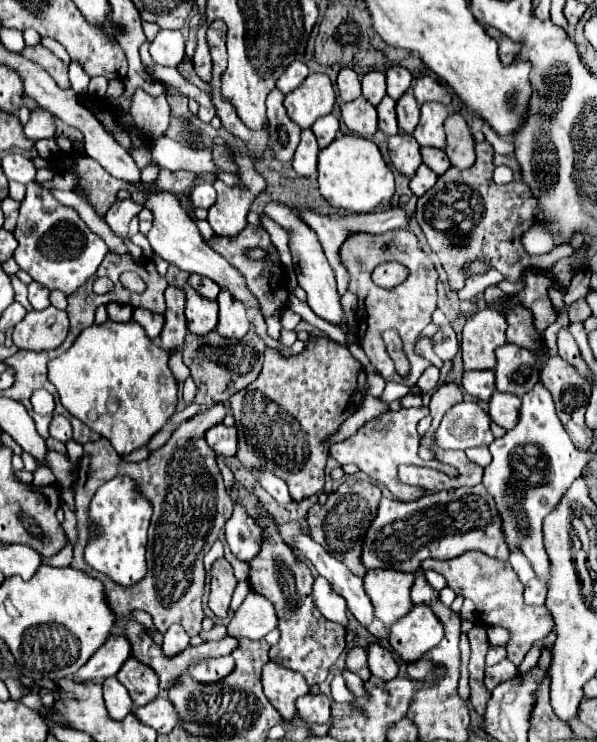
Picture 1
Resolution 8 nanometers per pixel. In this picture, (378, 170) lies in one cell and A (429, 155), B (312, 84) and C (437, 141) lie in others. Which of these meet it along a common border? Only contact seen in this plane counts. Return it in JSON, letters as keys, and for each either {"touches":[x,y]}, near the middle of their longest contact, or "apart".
{"A":"apart","B":{"touches":[319,118]},"C":"apart"}

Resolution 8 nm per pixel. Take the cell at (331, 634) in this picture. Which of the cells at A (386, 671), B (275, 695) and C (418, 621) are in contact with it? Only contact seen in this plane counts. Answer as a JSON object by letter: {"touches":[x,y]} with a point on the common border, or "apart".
{"A":"apart","B":{"touches":[291,669]},"C":"apart"}

